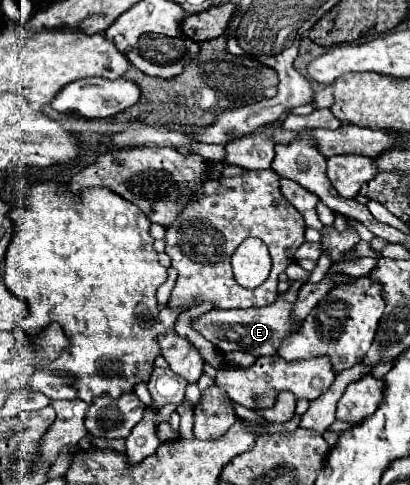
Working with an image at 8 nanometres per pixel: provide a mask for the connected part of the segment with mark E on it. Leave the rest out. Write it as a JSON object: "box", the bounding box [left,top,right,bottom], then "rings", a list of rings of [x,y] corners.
{"box":[193,288,303,356],"rings":[[[289,288],[277,296],[277,300],[263,308],[231,308],[231,310],[209,310],[193,322],[193,328],[213,342],[221,352],[249,352],[253,356],[277,354],[277,348],[289,334],[299,334],[303,322],[293,318],[293,306],[297,302],[297,288]]]}

